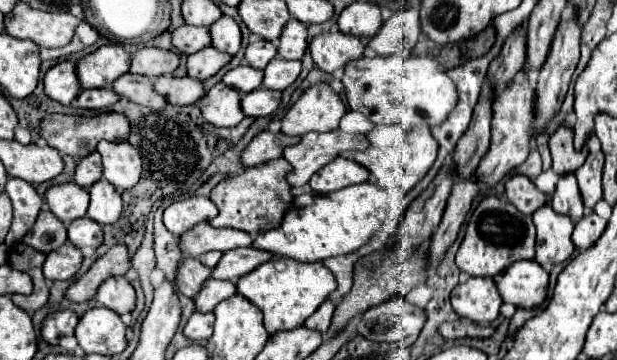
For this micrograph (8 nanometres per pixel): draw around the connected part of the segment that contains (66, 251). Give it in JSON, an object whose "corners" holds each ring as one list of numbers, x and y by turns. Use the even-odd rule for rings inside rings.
{"corners":[[64,243,60,251,48,255,44,263,44,277,50,281,68,281,82,267,82,253,72,243]]}

